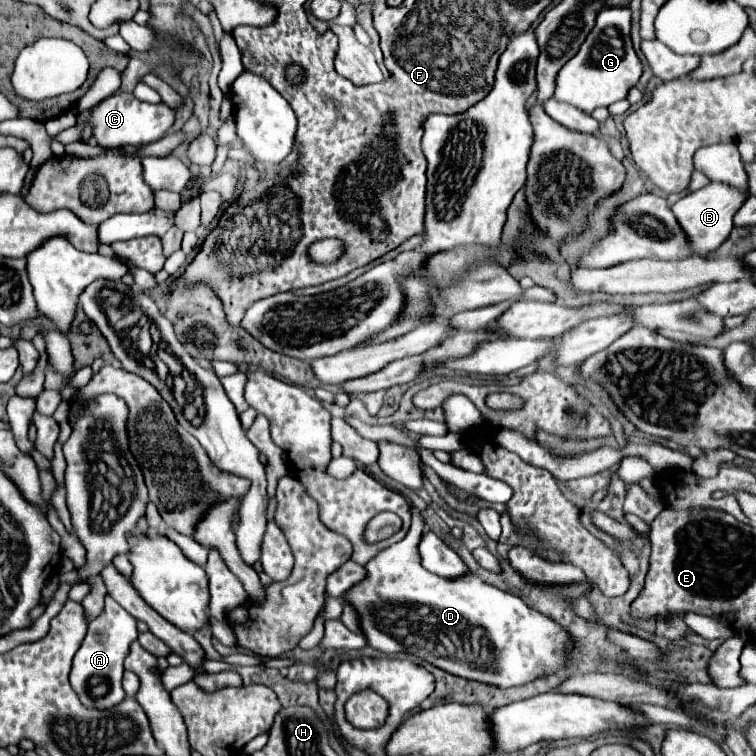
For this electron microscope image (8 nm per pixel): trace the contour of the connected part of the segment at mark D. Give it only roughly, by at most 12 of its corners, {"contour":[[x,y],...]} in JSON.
{"contour":[[405,539],[345,593],[373,649],[497,689],[571,667],[571,633]]}

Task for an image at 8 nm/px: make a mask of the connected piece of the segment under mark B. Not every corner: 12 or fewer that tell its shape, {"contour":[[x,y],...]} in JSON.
{"contour":[[711,183],[673,205],[691,257],[715,251],[747,197]]}

